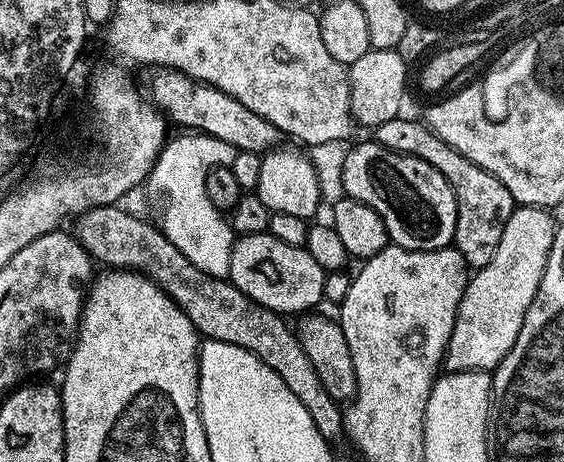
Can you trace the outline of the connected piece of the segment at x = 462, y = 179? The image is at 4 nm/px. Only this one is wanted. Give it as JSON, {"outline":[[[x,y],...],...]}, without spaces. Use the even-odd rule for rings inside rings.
{"outline":[[[399,115],[388,119],[388,123],[373,126],[372,133],[373,140],[388,151],[424,159],[424,163],[436,167],[440,175],[444,175],[444,179],[452,187],[454,198],[458,201],[453,248],[458,249],[460,255],[464,255],[471,270],[477,271],[492,263],[492,255],[496,255],[496,247],[500,243],[500,235],[504,235],[504,227],[516,208],[516,202],[512,199],[508,187],[504,187],[504,183],[500,183],[496,175],[484,171],[484,167],[472,163],[472,159],[464,159],[460,151],[448,147],[444,139],[437,137],[419,120],[409,121],[406,115]]]}

